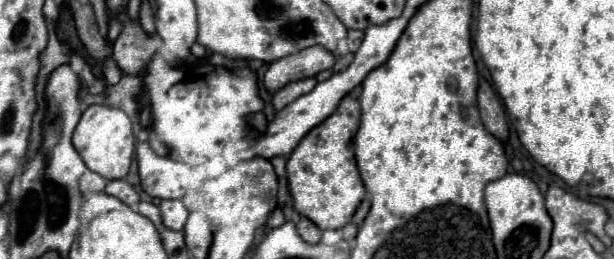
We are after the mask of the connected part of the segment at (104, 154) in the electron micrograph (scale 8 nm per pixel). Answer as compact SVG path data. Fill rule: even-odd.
M93 104L83 112L83 116L81 116L81 120L79 120L77 128L75 128L73 146L77 148L77 152L81 154L81 158L87 164L89 170L101 174L107 180L125 178L127 172L129 172L133 150L135 150L131 120L119 108Z

